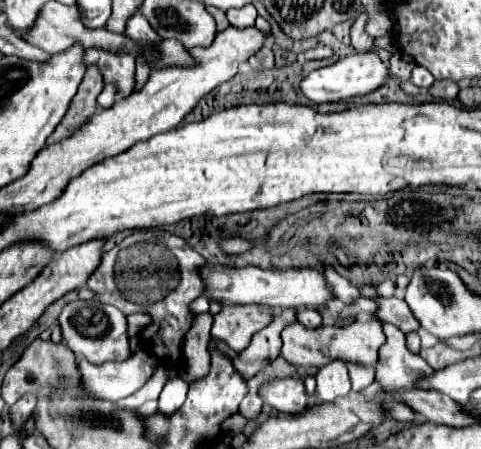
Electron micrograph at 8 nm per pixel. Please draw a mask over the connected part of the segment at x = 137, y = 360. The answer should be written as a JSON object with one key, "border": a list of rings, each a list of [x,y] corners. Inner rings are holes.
{"border":[[[138,351],[126,361],[112,361],[104,365],[92,365],[90,361],[78,359],[78,371],[84,391],[90,397],[104,401],[120,401],[136,393],[156,367],[156,357]]]}

